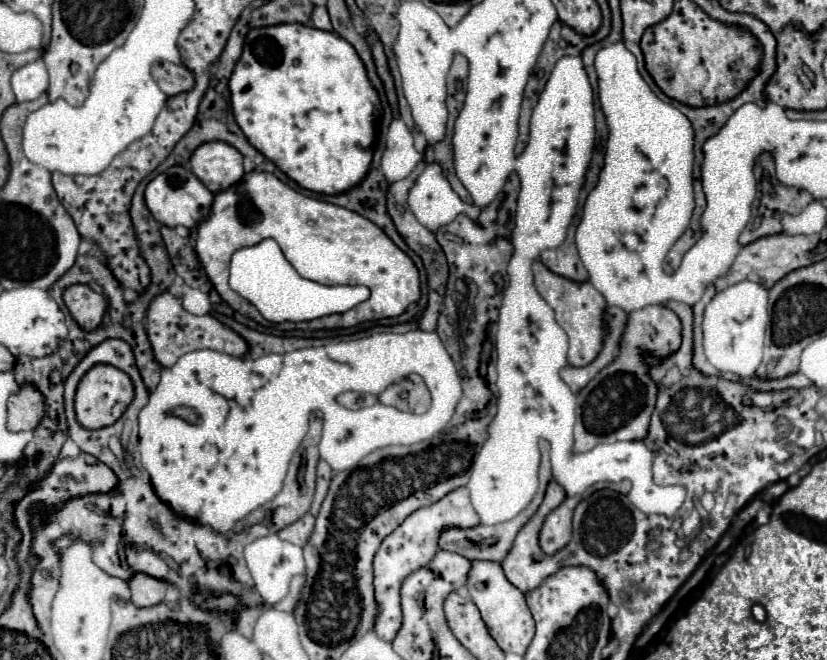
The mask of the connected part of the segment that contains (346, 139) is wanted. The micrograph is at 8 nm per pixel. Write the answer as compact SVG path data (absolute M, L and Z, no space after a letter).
M276 24L276 26L266 26L266 28L252 28L246 34L244 50L242 50L242 56L236 62L236 68L230 76L228 88L230 88L230 102L232 102L234 120L238 122L240 130L246 134L248 142L258 152L268 156L268 160L272 160L298 186L312 190L312 192L318 192L318 194L340 194L340 192L346 192L348 188L352 188L352 184L358 184L364 178L364 172L368 172L370 162L372 162L370 146L374 140L374 120L376 120L376 114L380 108L380 100L378 100L378 94L366 76L366 68L364 68L362 60L356 56L356 50L344 38L336 36L334 32L318 30L318 28L304 26L304 24Z

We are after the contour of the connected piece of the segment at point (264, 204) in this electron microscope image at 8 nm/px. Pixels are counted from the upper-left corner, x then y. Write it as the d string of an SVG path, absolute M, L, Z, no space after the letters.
M252 170L228 190L214 196L208 216L198 224L194 250L222 300L256 322L262 322L260 312L228 286L228 264L236 250L254 246L266 238L280 244L284 256L302 278L316 280L320 284L362 284L370 288L370 298L366 302L344 314L332 314L308 322L308 328L312 330L350 328L366 320L392 318L402 314L410 302L420 298L420 276L414 262L396 244L392 244L376 224L348 208L304 196L270 172Z

